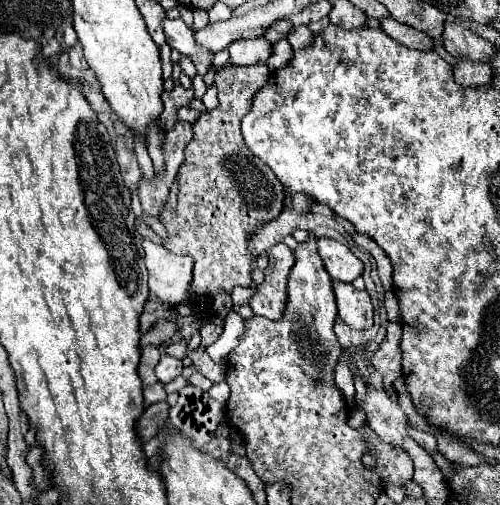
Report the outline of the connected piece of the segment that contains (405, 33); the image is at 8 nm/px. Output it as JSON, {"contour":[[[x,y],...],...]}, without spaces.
{"contour":[[[384,17],[380,19],[380,29],[384,33],[388,33],[388,37],[392,37],[394,41],[406,45],[406,47],[412,47],[412,49],[432,49],[432,39],[422,33],[422,31],[416,31],[408,25],[400,25],[398,21],[394,21],[392,17]]]}

